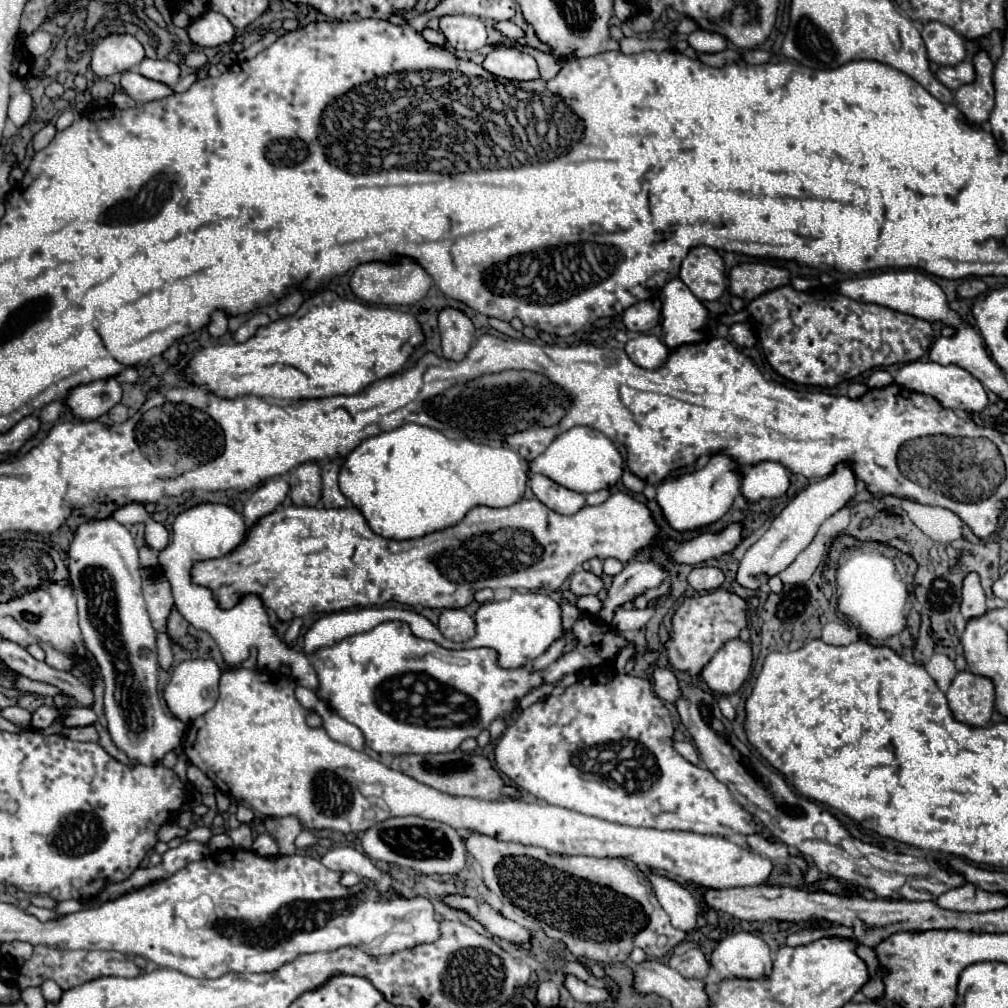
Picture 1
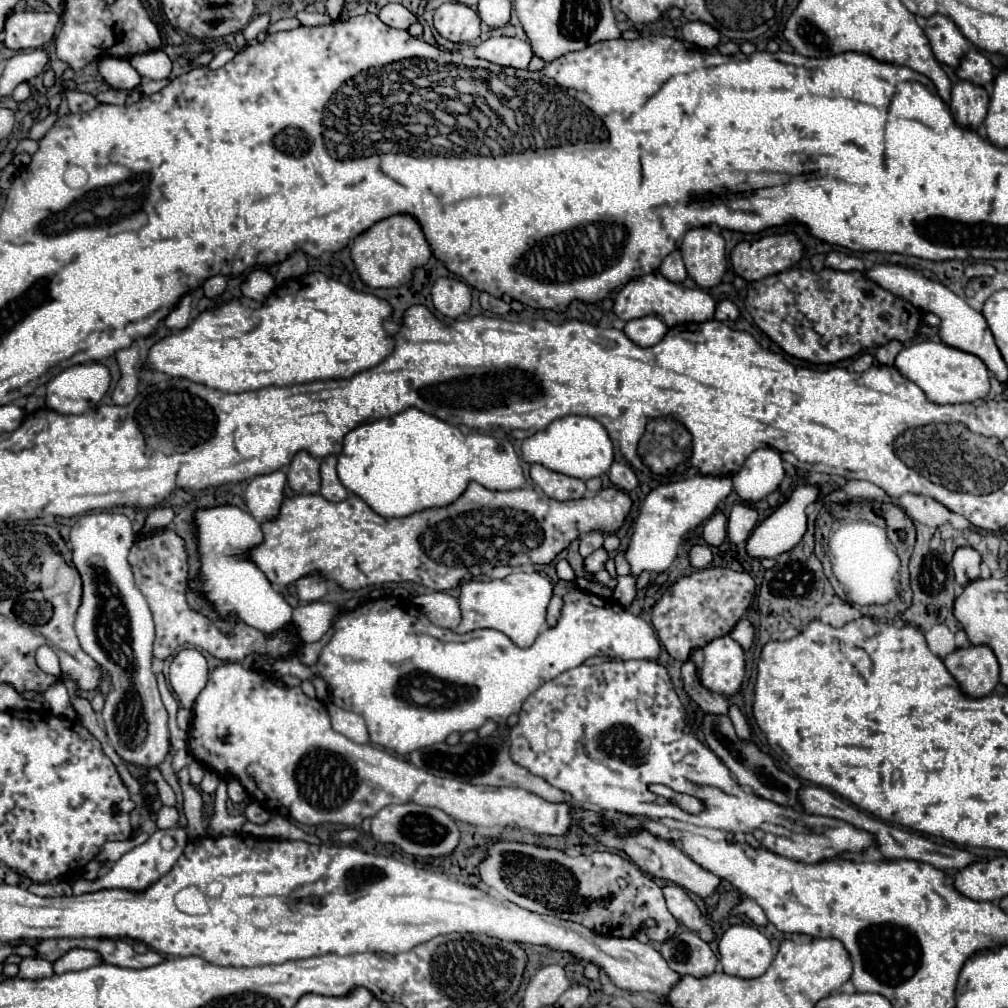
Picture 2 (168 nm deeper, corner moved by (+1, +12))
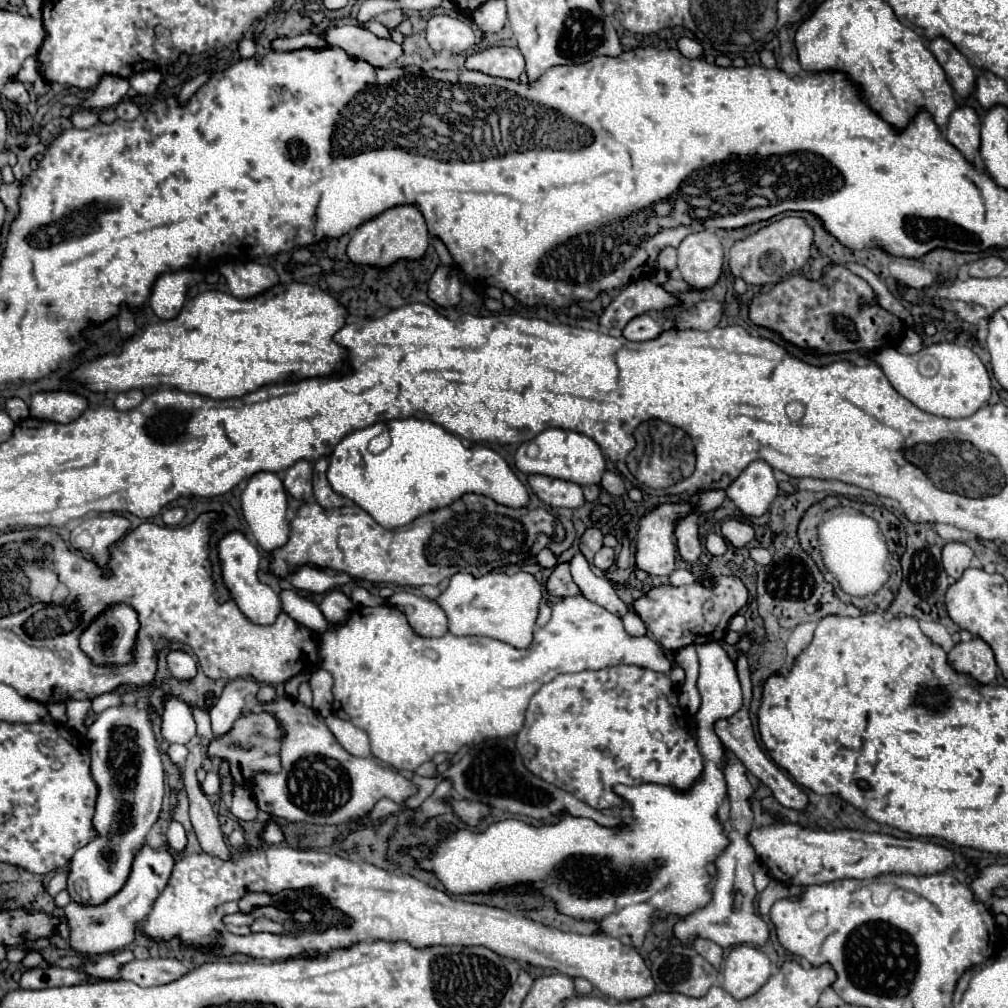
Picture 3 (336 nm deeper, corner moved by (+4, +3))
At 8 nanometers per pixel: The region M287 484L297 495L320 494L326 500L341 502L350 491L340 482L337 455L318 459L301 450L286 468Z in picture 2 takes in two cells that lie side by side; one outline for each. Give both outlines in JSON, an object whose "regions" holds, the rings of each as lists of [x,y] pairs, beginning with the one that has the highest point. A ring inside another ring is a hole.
{"regions":[[[[301,450],[286,468],[287,484],[297,495],[318,494],[321,487],[321,459]]],[[[337,455],[325,456],[320,466],[321,487],[319,494],[326,500],[341,502],[350,495],[350,491],[340,482],[337,473]]]]}

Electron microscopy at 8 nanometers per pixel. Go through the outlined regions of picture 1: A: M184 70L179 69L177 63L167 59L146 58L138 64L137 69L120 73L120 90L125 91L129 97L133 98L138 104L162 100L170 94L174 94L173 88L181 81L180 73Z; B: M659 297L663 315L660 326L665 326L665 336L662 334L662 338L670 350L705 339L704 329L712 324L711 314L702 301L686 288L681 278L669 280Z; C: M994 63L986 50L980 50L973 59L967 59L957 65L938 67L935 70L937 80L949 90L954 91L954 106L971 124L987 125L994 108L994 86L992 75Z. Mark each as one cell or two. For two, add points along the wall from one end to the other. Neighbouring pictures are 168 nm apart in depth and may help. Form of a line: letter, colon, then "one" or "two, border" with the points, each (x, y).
A: two, border (135, 69), (142, 75), (161, 81), (172, 89)
B: one
C: two, border (971, 59), (975, 73), (974, 80), (970, 83), (964, 83), (954, 91)

